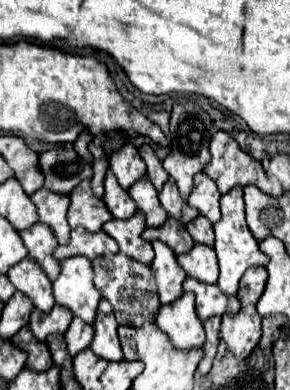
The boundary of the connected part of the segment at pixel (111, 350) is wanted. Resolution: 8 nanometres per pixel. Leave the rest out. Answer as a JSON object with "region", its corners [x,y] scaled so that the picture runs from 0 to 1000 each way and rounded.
{"region":[[[362,764],[341,774],[321,841],[328,841],[328,862],[321,862],[321,877],[307,892],[341,918],[362,918],[376,928],[424,923],[424,903],[417,903],[417,882],[410,882],[410,862],[403,862],[403,821],[397,821],[383,779]]]}

